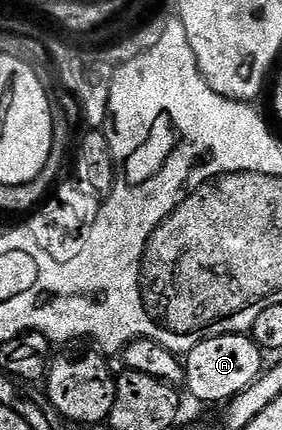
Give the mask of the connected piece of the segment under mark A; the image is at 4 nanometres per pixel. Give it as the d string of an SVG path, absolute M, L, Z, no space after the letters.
M252 335L212 336L201 340L184 357L184 387L197 400L205 404L228 402L256 382L263 371L263 350L254 342Z

